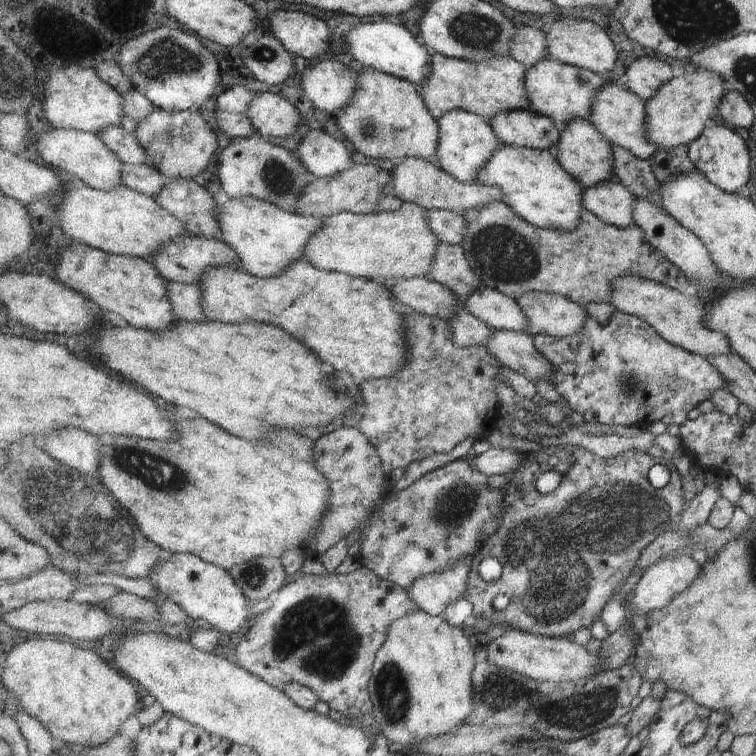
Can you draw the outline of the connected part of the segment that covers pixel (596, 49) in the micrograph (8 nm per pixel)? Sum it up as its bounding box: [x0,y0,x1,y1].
[546,14,615,75]

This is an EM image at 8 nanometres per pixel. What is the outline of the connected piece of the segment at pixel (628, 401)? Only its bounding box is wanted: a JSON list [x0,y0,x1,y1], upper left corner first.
[534,311,727,428]

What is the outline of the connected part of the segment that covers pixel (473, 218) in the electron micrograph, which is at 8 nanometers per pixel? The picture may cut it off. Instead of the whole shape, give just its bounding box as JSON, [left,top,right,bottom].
[460,201,692,306]

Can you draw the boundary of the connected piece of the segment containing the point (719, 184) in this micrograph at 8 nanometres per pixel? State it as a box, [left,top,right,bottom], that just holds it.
[687,123,751,194]

